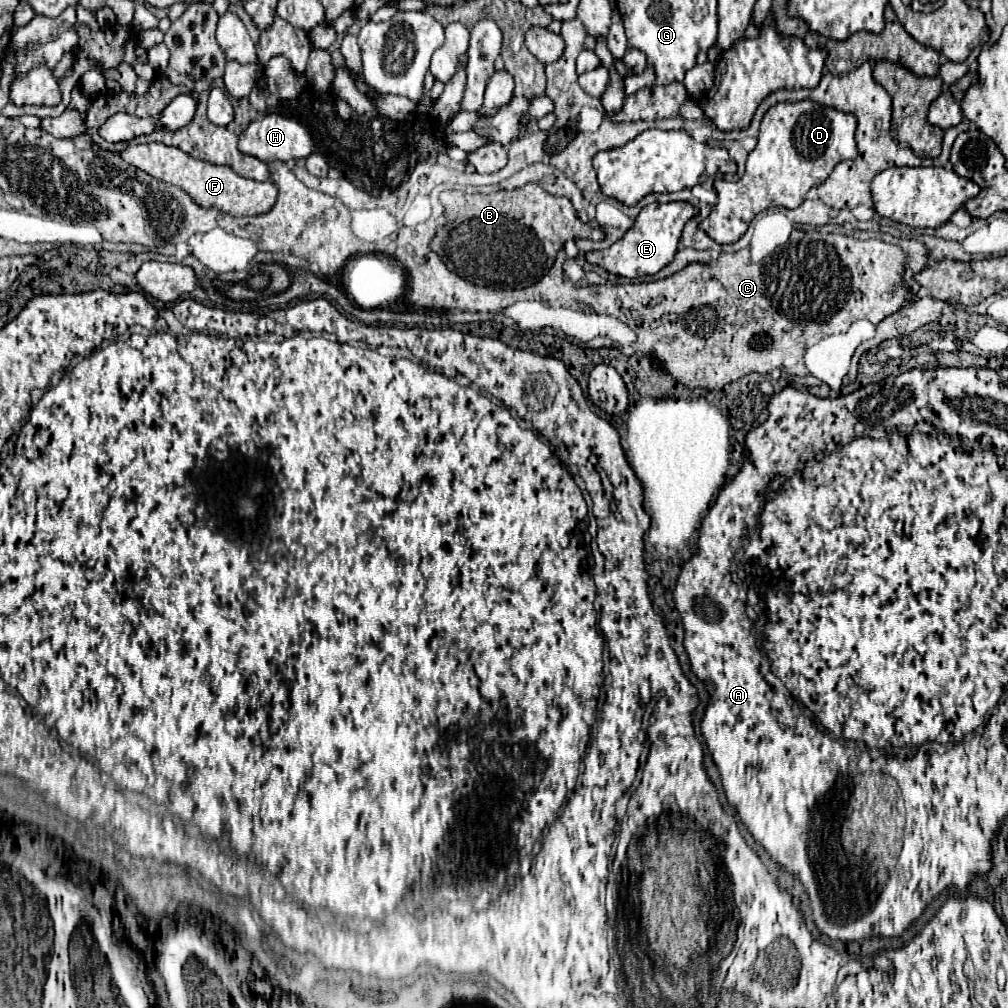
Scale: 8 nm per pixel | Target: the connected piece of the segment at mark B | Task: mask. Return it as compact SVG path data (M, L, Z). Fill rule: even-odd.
M529 183L521 189L513 191L497 191L497 193L463 193L463 191L443 191L439 201L445 207L447 223L433 237L431 251L435 251L453 273L461 279L493 289L523 289L537 283L555 261L557 251L563 247L567 239L571 239L573 223L577 223L577 213L569 199L549 195L537 183Z

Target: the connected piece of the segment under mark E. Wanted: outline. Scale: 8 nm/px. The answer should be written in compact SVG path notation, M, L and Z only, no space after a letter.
M651 203L641 209L637 219L633 221L633 227L619 239L615 241L609 249L601 251L591 251L585 255L587 263L599 265L609 273L621 275L621 277L645 277L657 273L661 267L673 261L673 255L677 251L677 243L681 239L681 231L685 223L697 215L697 209L691 203Z

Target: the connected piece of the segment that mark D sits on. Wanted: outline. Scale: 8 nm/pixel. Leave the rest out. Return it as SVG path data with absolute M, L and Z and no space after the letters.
M777 103L761 119L757 147L749 153L745 175L739 181L717 179L717 205L699 227L717 243L737 241L749 227L749 221L767 207L795 209L805 201L811 187L821 185L837 163L857 157L855 145L857 119L851 113L813 103Z

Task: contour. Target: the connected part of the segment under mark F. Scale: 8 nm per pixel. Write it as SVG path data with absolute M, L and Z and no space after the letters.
M145 143L145 145L129 145L119 153L121 159L127 163L139 167L141 171L149 173L151 177L157 177L165 183L171 183L179 189L183 189L199 207L217 207L219 211L225 211L229 215L259 215L267 213L275 199L277 199L277 187L271 181L253 181L237 175L233 169L225 165L207 163L201 159L193 159L191 155L183 153L177 147L169 147L163 143Z

